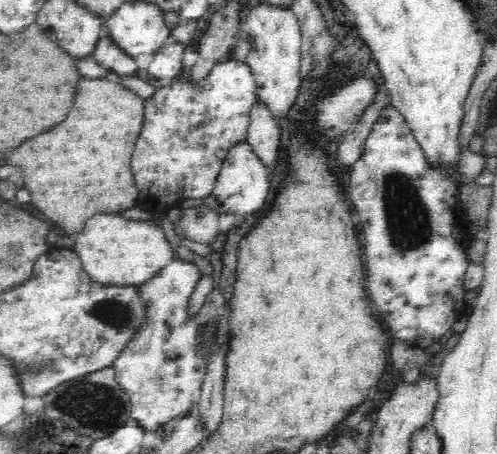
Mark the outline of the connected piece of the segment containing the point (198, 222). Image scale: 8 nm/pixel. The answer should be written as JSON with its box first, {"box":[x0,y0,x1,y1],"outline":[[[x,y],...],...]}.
{"box":[174,204,220,243],"outline":[[[205,204],[182,210],[182,216],[174,229],[196,242],[211,243],[220,234],[220,215]]]}

